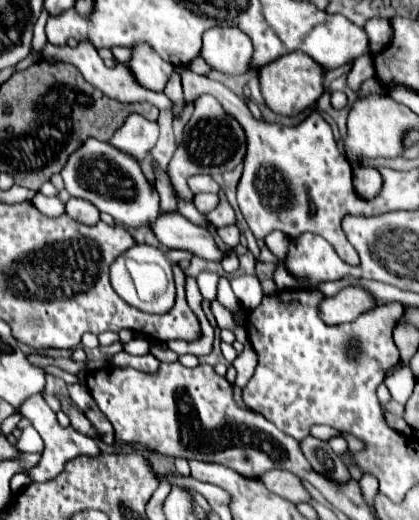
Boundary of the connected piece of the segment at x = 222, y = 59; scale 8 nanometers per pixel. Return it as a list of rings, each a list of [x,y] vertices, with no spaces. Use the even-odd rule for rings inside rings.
[[[218,26],[204,32],[204,60],[212,70],[240,76],[250,72],[252,40],[238,28]]]

